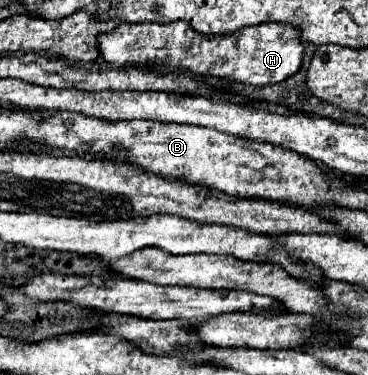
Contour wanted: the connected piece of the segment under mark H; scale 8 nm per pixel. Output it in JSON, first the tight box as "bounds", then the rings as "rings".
{"bounds":[99,20,305,86],"rings":[[[183,20],[169,24],[129,24],[121,22],[109,34],[101,34],[99,38],[101,56],[113,66],[141,64],[153,66],[159,70],[191,70],[197,76],[215,76],[239,80],[251,86],[277,84],[285,78],[293,76],[301,64],[305,46],[297,34],[297,28],[285,24],[259,24],[243,28],[241,32],[223,34],[223,36],[203,36],[191,30],[191,26]]]}

